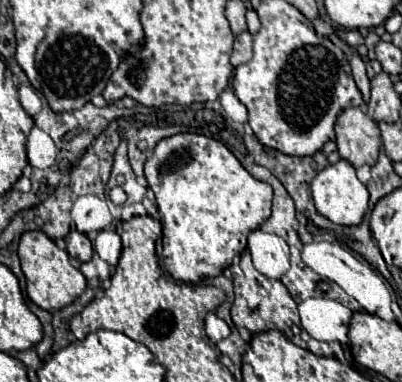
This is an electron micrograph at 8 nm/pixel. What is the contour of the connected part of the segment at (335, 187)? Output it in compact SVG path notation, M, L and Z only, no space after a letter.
M340 160L336 164L326 166L312 182L312 198L314 206L320 216L328 218L334 224L340 226L358 226L368 210L368 190L366 186L356 178L356 170L346 160Z

